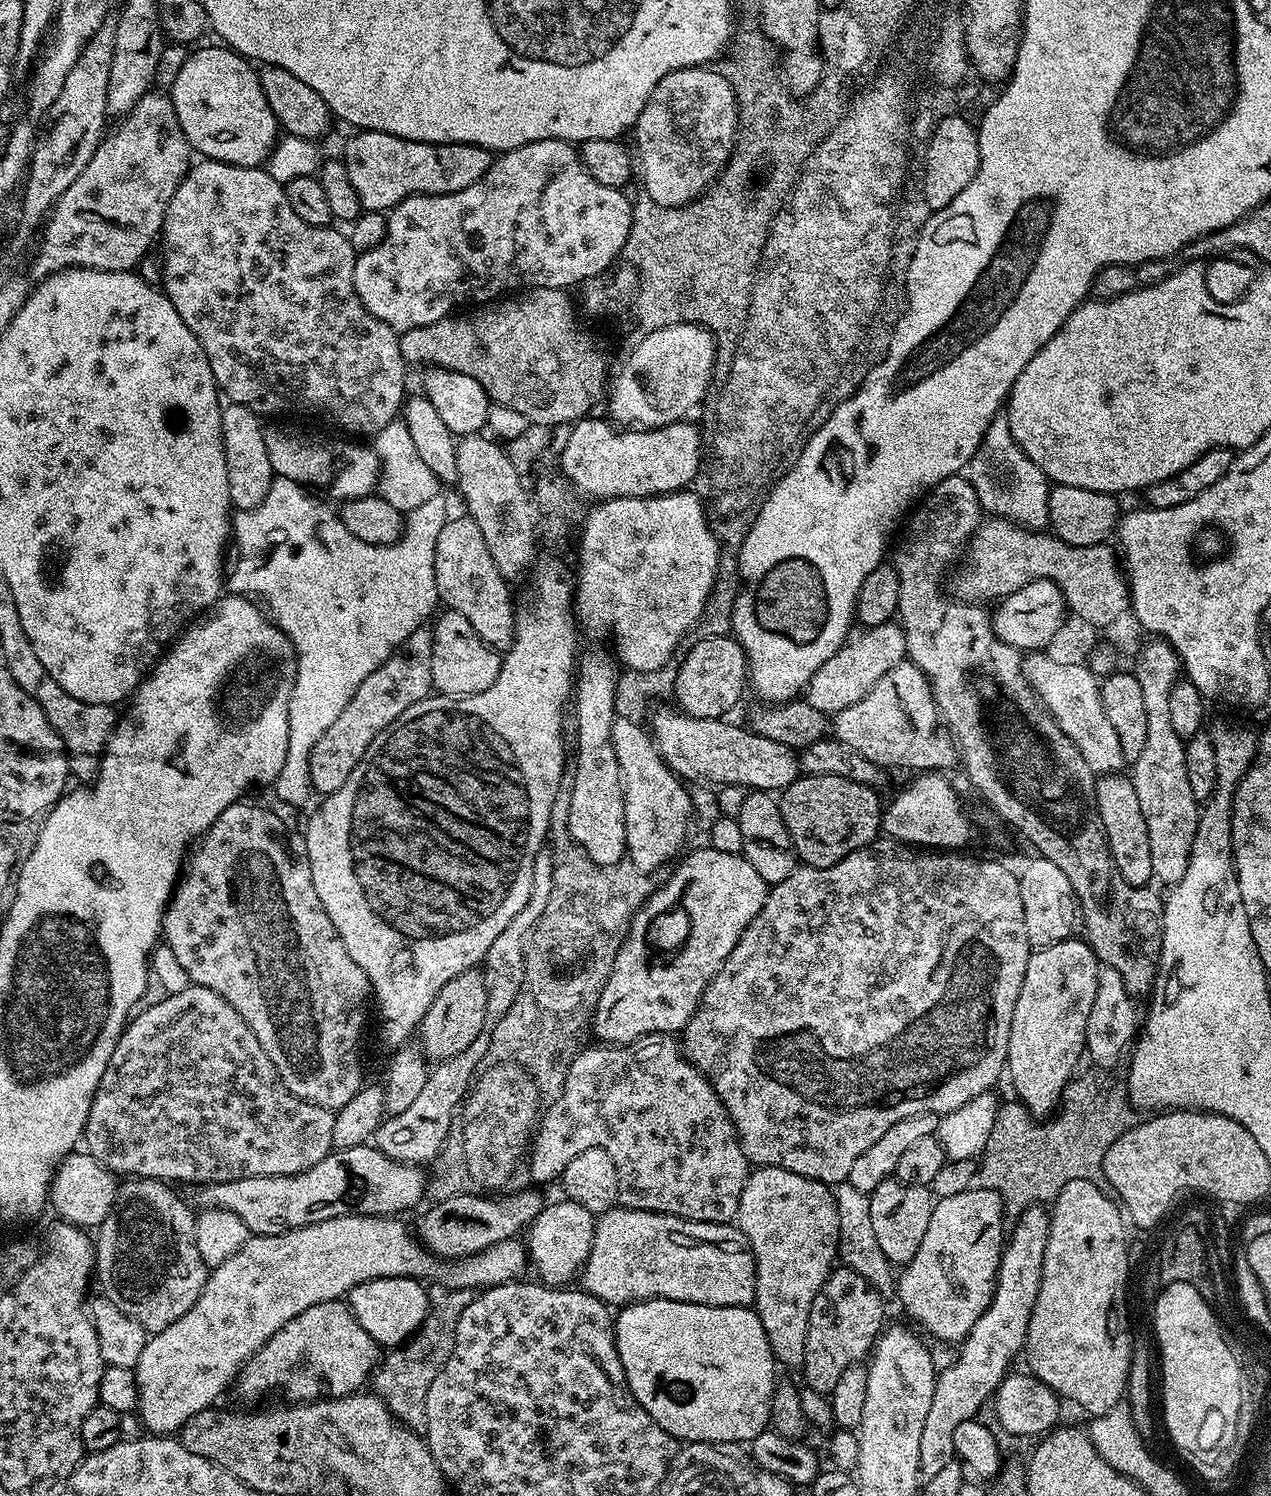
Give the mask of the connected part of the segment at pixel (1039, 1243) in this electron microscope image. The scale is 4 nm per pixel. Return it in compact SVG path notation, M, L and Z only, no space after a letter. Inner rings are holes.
M1044 1206L1028 1208L1015 1219L1014 1224L1016 1229L1013 1232L1011 1229L1000 1259L990 1306L959 1345L961 1348L956 1361L936 1377L934 1398L922 1426L922 1439L918 1442L920 1474L924 1480L934 1478L942 1466L953 1463L956 1456L954 1426L973 1419L979 1409L995 1397L996 1387L1013 1367L1012 1359L1024 1352L1030 1314L1034 1310L1038 1286L1042 1282L1042 1258L1046 1254L1046 1242L1050 1234L1049 1209Z

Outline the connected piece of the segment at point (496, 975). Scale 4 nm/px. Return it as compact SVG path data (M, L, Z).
M541 847L538 854L534 854L534 870L530 882L530 898L526 898L526 906L510 918L510 923L502 929L502 934L494 938L490 950L486 950L482 961L482 971L486 982L486 1018L485 1029L490 1030L504 1017L506 1010L520 996L520 988L524 984L524 944L533 926L542 918L542 910L546 910L546 902L550 902L550 889L554 886L554 858L551 847Z

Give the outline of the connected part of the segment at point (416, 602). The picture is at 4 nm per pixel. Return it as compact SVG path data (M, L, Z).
M276 476L266 498L262 499L261 505L255 506L254 509L237 511L234 516L236 565L233 568L231 565L230 575L226 580L226 588L229 593L258 598L259 603L266 606L266 611L276 627L282 629L296 647L296 681L290 698L290 742L288 743L286 763L283 764L274 785L277 798L292 808L302 807L311 796L314 796L314 789L310 782L310 754L314 754L314 746L318 746L322 734L326 734L326 730L330 730L330 726L337 720L338 714L342 714L342 710L346 710L346 702L350 702L350 698L354 698L354 690L358 690L358 686L362 686L362 682L366 682L366 678L370 678L370 674L374 674L374 670L378 670L378 666L382 666L382 662L386 662L386 658L393 656L396 648L402 646L402 642L406 642L406 638L410 638L410 634L414 634L414 630L425 627L429 623L430 617L437 611L440 595L438 586L434 582L434 546L438 546L438 534L442 534L442 526L446 526L446 522L450 518L446 495L439 494L430 499L430 502L423 503L422 506L416 510L410 510L405 515L404 532L396 543L367 544L362 542L362 538L354 538L354 534L350 530L346 530L335 507L327 508L316 496L319 495L313 494L305 485Z

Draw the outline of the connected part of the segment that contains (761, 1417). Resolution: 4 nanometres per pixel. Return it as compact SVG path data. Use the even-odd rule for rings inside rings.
M637 1300L615 1313L614 1327L618 1358L629 1390L642 1410L677 1442L743 1445L769 1427L774 1361L770 1342L764 1338L758 1314L751 1307L719 1308L677 1300Z

